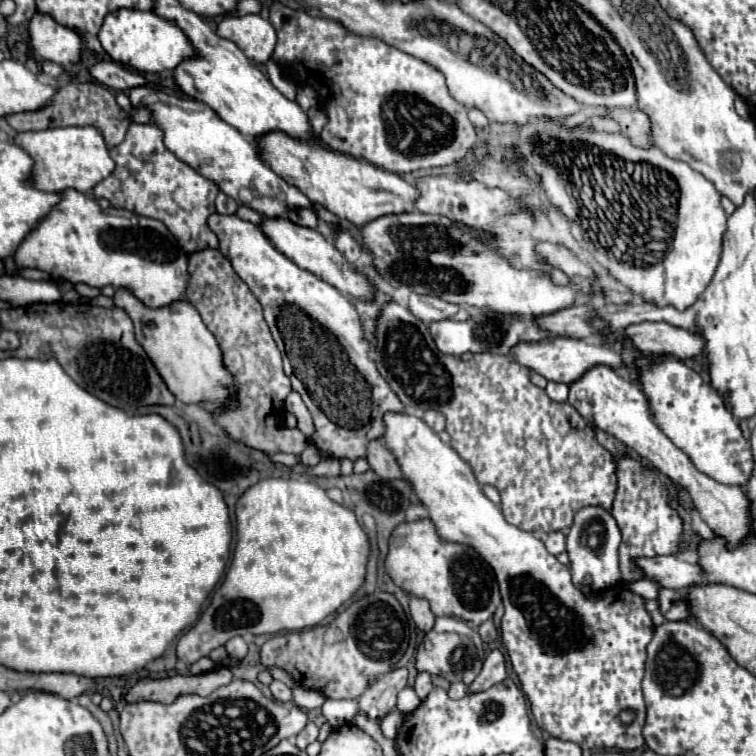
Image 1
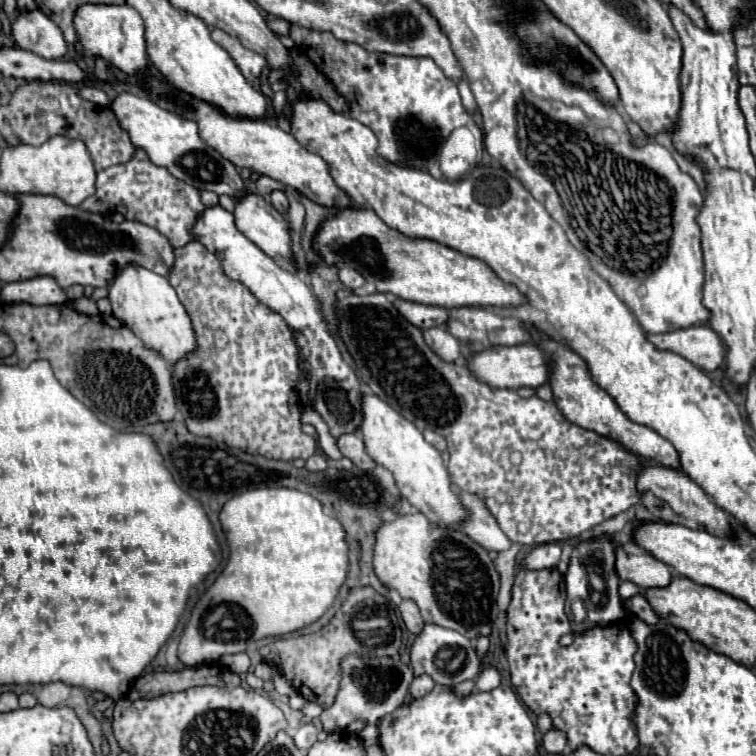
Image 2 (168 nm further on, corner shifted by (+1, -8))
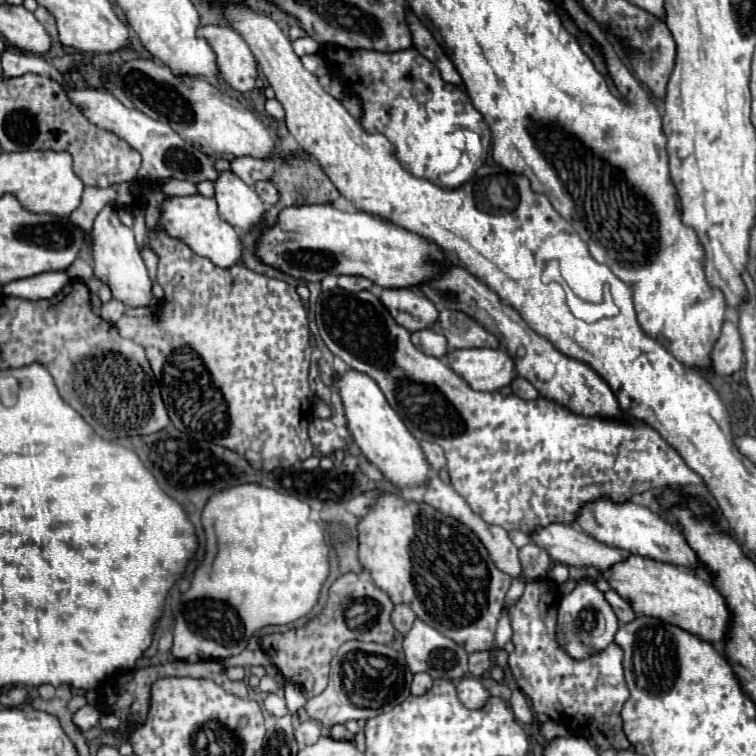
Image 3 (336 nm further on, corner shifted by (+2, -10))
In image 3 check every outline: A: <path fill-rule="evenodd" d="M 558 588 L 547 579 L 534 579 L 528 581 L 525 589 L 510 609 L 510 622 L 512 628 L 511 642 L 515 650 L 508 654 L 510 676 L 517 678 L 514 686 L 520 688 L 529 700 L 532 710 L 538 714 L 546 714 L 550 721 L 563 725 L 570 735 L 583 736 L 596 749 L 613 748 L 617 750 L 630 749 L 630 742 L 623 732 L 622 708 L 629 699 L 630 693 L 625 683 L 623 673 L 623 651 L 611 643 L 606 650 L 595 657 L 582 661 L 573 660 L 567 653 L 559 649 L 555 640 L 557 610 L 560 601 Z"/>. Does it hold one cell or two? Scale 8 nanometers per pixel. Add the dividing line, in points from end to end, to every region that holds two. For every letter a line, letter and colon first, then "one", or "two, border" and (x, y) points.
A: one

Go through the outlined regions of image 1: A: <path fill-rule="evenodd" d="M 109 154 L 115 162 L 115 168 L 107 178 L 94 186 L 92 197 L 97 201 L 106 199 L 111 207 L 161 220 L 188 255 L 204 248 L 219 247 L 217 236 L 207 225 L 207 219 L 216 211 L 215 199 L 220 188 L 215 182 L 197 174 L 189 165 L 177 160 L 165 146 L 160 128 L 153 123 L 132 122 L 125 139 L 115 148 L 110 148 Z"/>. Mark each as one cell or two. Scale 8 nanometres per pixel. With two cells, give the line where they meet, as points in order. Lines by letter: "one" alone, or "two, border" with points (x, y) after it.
A: one

